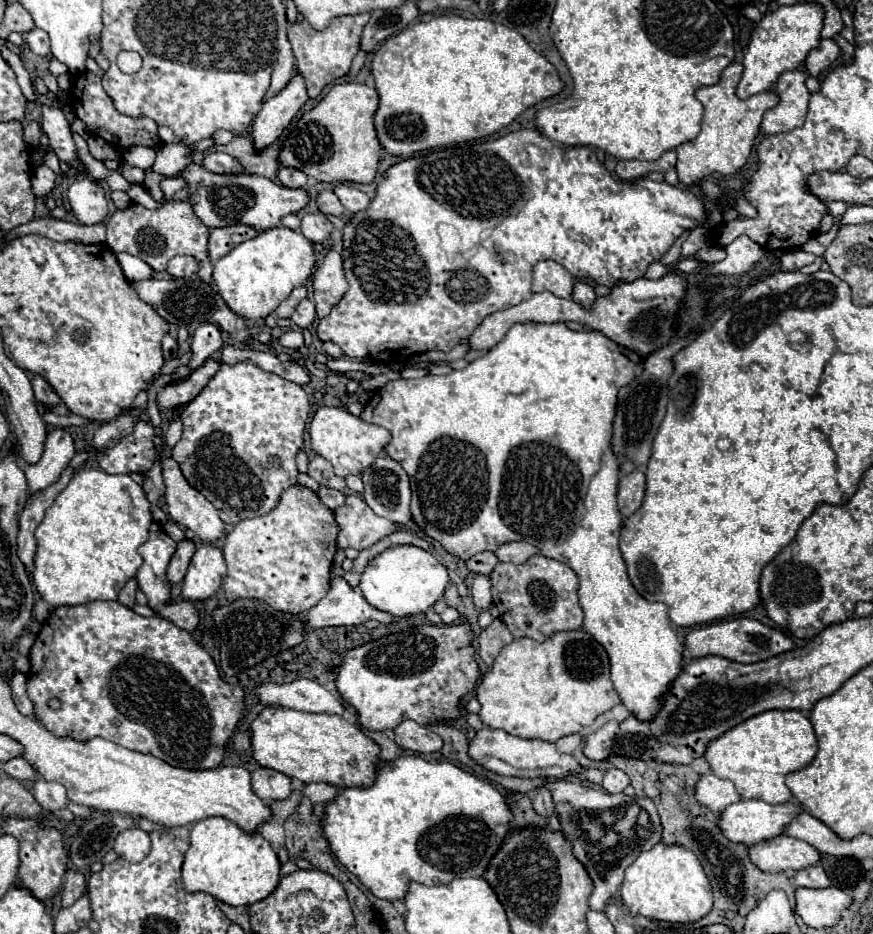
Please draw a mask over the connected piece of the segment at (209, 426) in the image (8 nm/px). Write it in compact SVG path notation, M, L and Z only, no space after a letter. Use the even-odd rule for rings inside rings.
M251 362L235 366L221 364L219 372L209 380L201 394L191 400L183 414L183 436L173 446L173 458L179 462L185 480L199 490L217 510L225 524L237 524L245 518L255 518L271 512L281 492L297 484L295 456L303 446L305 422L309 418L309 398L305 390L281 376L263 372Z

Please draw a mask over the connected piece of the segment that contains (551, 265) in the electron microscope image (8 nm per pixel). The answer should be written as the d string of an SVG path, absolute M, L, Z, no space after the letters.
M543 260L533 268L533 292L551 292L559 298L571 298L575 278L557 262Z

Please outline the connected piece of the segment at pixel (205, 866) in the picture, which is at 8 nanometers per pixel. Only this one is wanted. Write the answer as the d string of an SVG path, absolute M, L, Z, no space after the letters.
M215 816L215 818L205 818L195 822L191 828L189 842L191 844L183 860L183 888L187 892L205 892L229 906L251 906L267 898L281 880L279 858L269 846L269 842L259 832L243 832L237 824L233 824L227 818Z

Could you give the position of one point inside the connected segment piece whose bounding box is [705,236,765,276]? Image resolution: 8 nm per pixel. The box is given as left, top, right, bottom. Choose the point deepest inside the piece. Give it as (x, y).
(742, 255)

